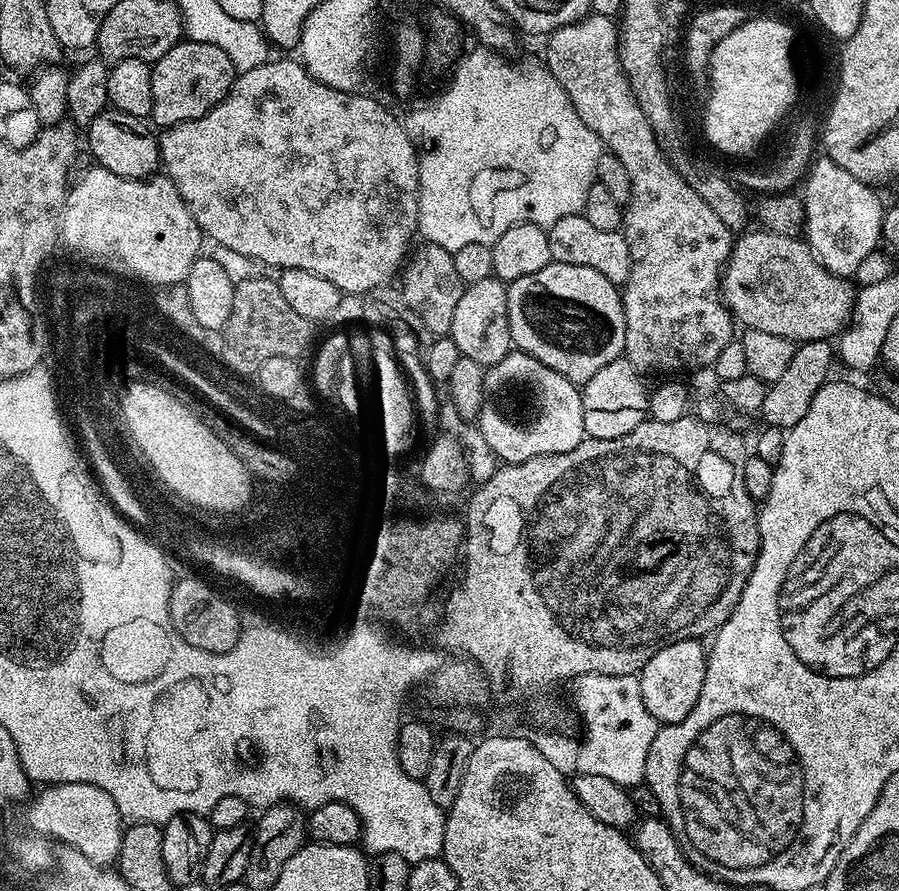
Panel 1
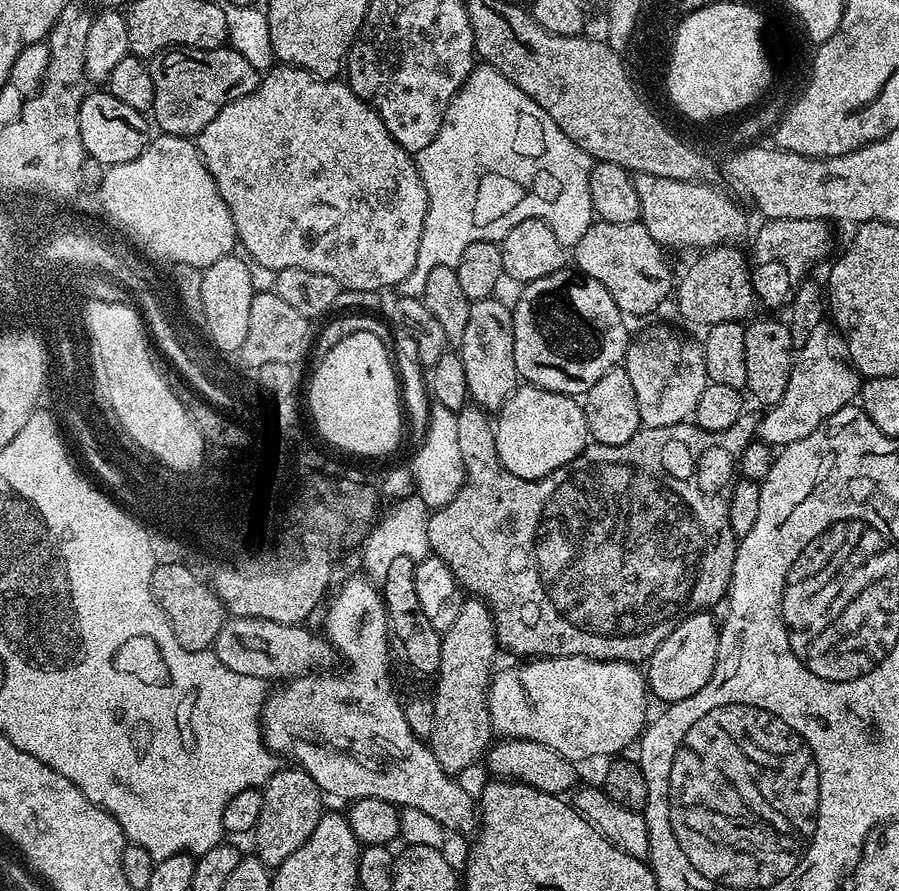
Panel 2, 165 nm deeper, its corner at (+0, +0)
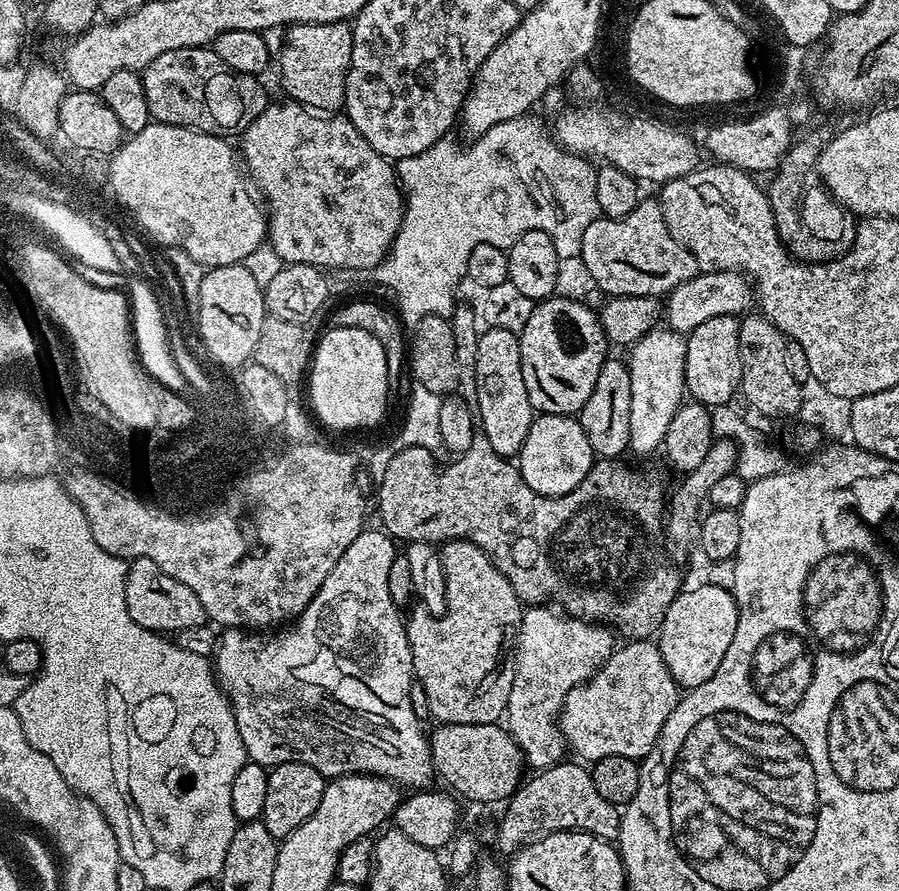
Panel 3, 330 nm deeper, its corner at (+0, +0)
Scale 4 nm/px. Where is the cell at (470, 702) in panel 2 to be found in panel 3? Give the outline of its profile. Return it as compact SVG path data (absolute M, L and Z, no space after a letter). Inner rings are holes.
M446 540L439 549L441 564L444 567L446 594L448 595L448 610L441 616L432 616L423 606L416 606L406 620L408 630L408 641L412 647L412 670L415 679L426 690L426 702L433 721L442 724L495 724L507 713L508 699L510 698L510 686L514 682L516 673L516 635L520 632L520 621L524 619L524 608L520 595L510 586L506 574L494 566L494 562L481 548L474 546L472 540Z

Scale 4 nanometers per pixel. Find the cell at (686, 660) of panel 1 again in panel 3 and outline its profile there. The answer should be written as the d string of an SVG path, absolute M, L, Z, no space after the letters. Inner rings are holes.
M700 584L697 588L685 587L677 594L660 623L658 643L662 662L666 662L666 670L670 670L681 689L697 688L714 678L718 666L722 666L722 658L726 658L726 650L730 650L730 642L734 642L734 630L738 630L738 606L725 585L723 588L720 584Z

